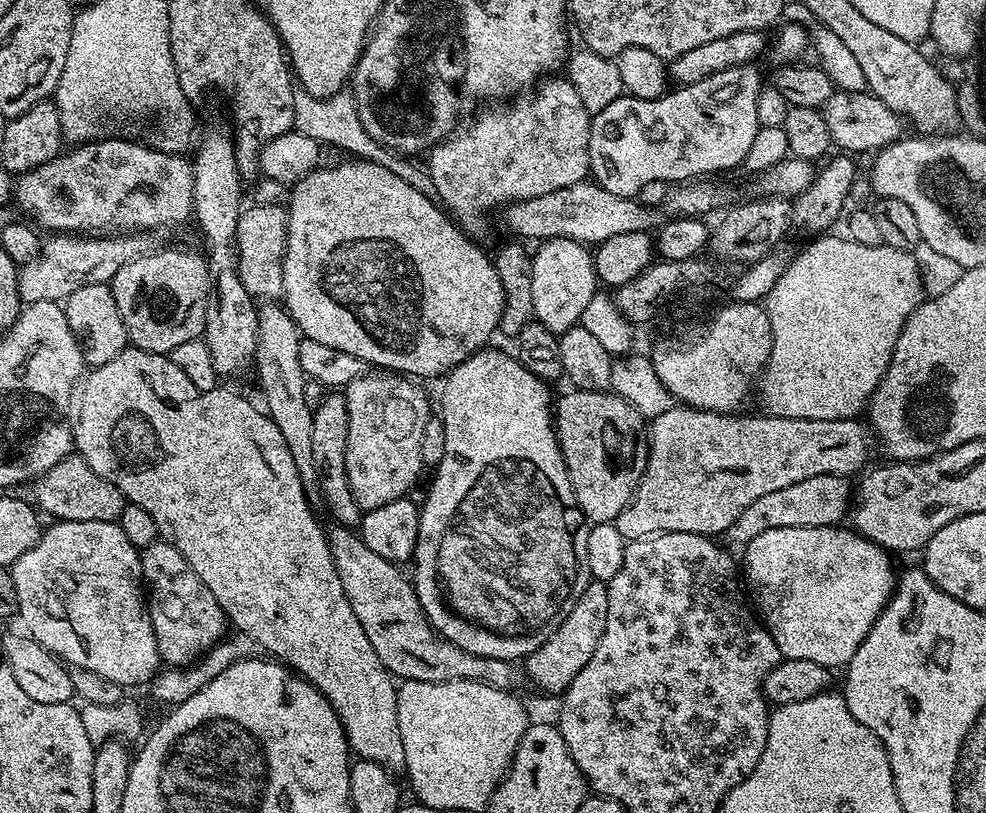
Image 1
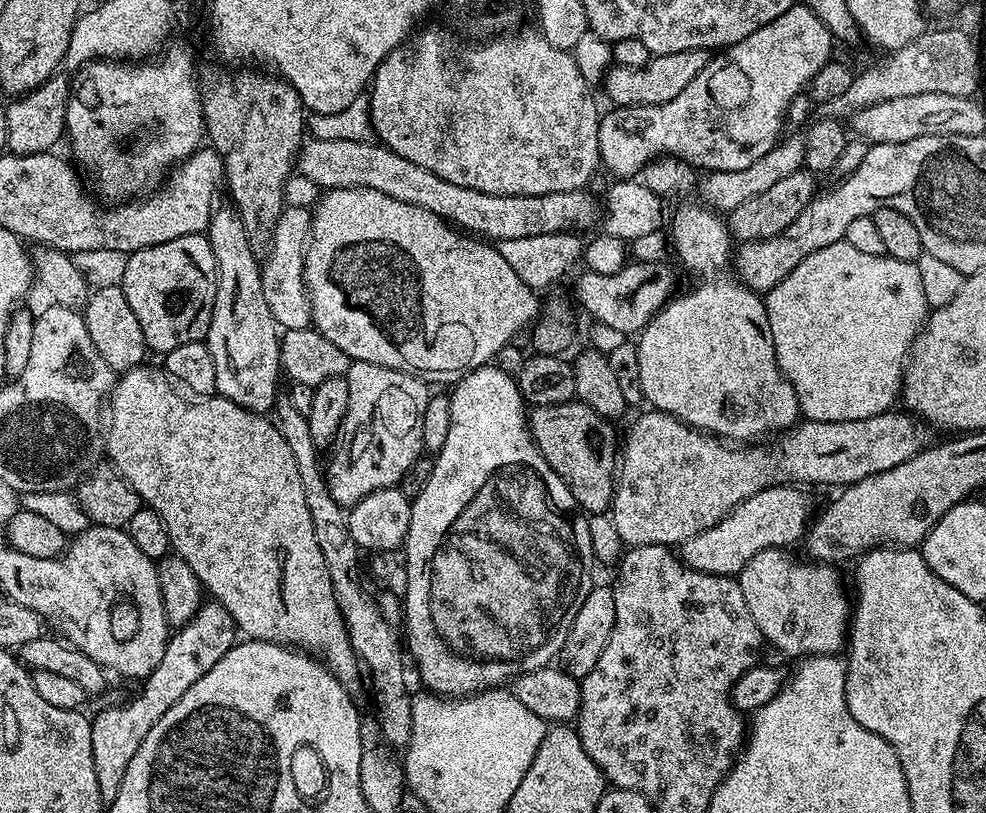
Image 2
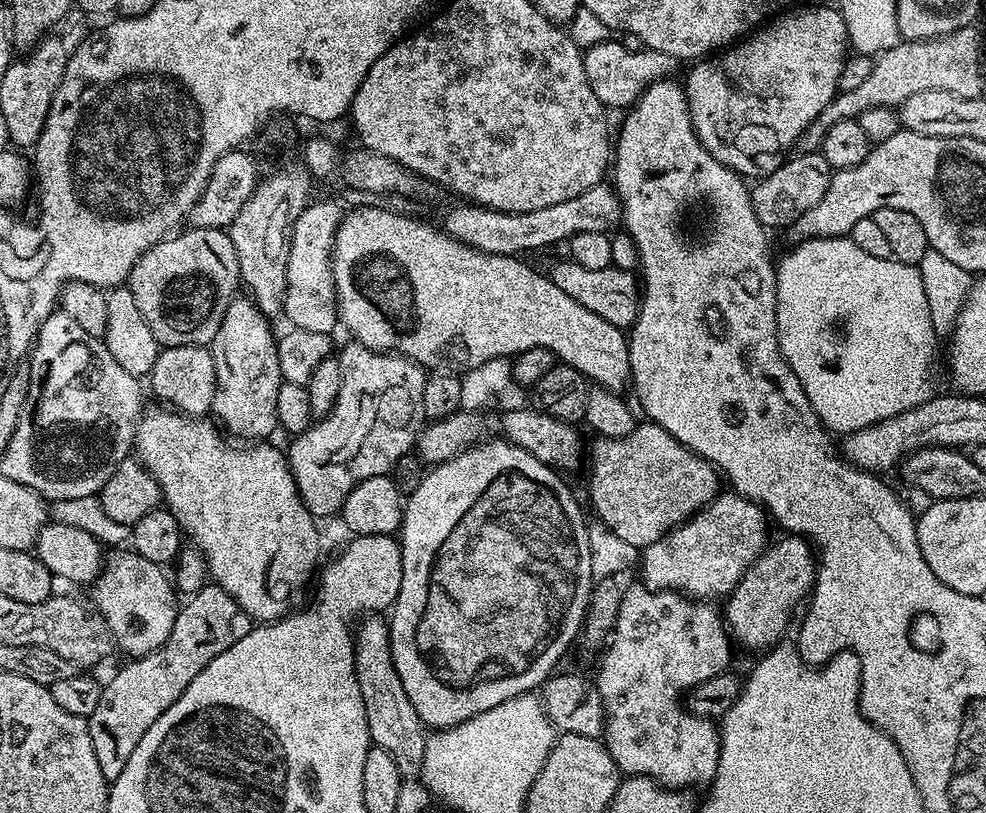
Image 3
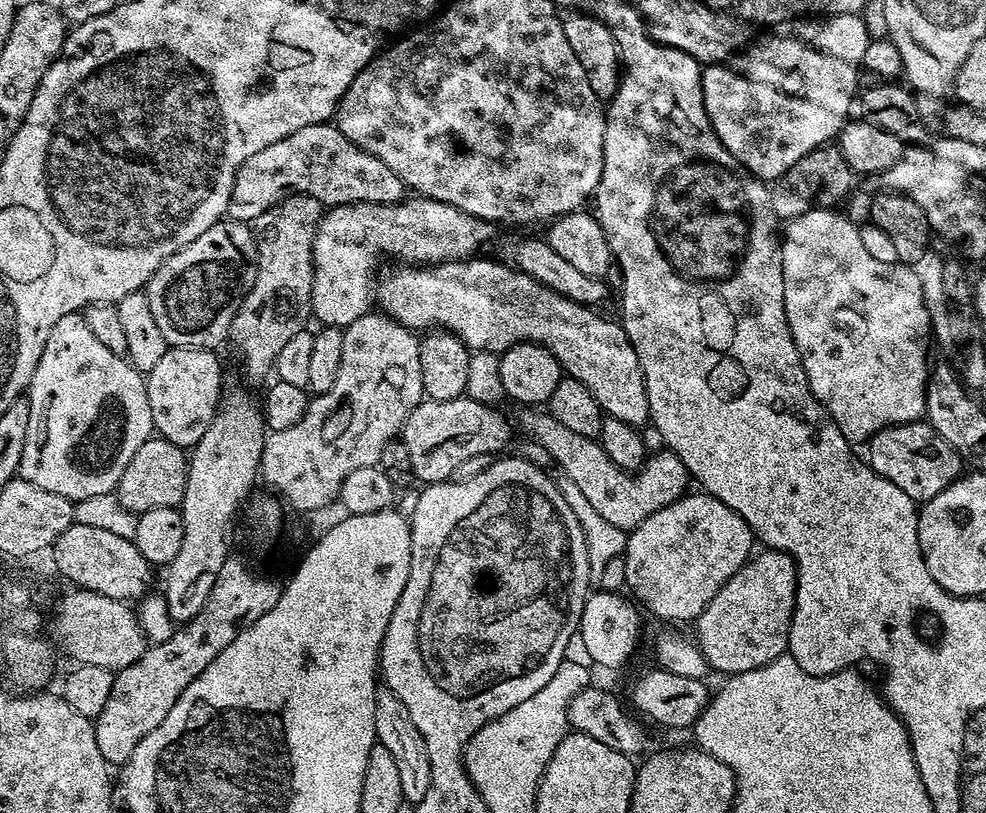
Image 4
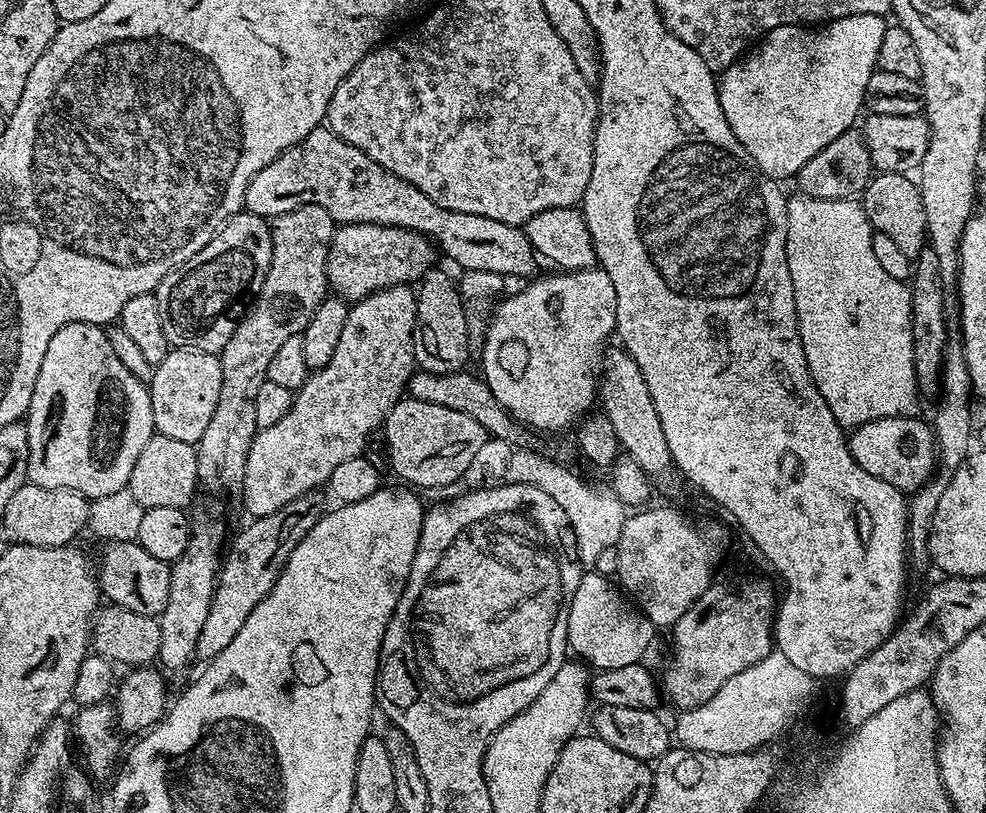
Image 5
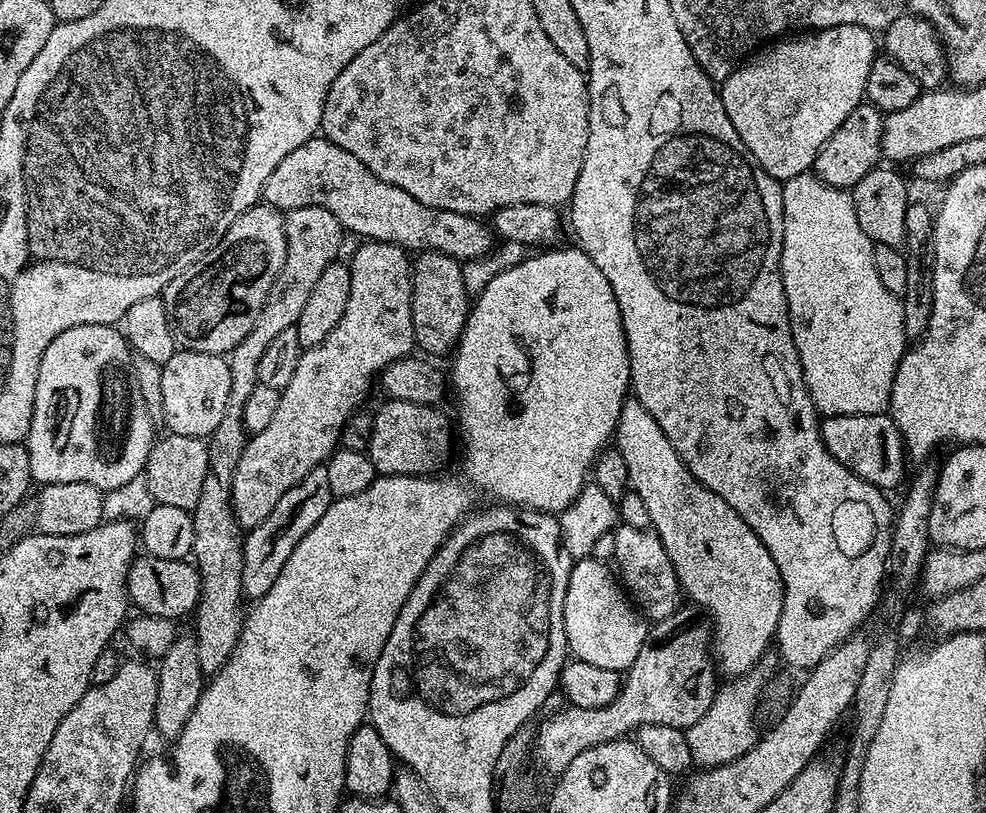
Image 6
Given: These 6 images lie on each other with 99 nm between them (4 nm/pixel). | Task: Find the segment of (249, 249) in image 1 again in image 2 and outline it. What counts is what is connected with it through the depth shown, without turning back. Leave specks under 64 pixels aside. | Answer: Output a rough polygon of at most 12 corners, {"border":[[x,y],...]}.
{"border":[[285,207],[260,265],[284,330],[312,324],[304,286],[312,213]]}

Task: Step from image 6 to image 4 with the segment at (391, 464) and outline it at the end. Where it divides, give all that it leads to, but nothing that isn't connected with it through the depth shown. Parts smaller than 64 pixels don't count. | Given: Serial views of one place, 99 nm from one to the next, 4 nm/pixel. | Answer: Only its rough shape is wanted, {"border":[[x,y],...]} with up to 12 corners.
{"border":[[421,400],[402,433],[427,486],[503,453],[513,425],[471,400]]}

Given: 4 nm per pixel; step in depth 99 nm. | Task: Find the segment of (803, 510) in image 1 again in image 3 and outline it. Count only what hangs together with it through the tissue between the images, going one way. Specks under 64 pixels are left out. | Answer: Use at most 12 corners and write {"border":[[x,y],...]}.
{"border":[[731,490],[643,549],[653,592],[727,597],[770,543]]}

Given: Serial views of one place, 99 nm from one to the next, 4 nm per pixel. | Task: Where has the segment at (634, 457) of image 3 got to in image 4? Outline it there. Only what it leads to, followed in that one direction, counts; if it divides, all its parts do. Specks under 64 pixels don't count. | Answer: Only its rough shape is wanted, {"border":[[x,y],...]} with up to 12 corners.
{"border":[[519,410],[537,446],[626,533],[689,491],[673,452],[636,472],[547,411]]}

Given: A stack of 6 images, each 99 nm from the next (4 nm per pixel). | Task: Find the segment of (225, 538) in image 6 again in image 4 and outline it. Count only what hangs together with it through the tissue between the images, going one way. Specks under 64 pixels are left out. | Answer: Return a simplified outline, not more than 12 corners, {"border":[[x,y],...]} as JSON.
{"border":[[287,196],[251,221],[252,288],[228,328],[252,380],[312,316],[325,211]]}

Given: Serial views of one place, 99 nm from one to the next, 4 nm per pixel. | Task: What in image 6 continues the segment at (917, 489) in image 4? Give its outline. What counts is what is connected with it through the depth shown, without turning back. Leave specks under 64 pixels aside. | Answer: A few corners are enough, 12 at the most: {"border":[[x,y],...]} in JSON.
{"border":[[891,415],[824,416],[822,442],[881,490],[904,480]]}

